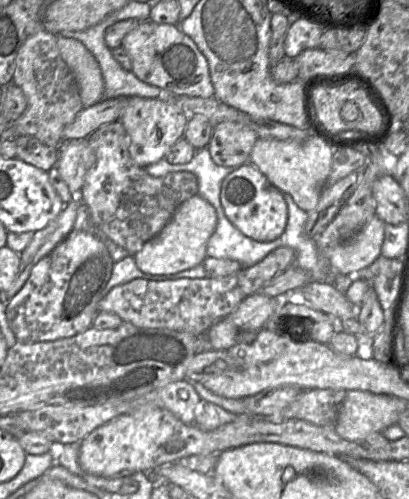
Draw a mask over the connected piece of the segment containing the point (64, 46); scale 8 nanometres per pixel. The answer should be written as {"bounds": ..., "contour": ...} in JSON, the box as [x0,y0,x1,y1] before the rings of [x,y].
{"bounds":[57,35,104,108],"contour":[[[57,35],[59,53],[73,72],[84,108],[104,100],[104,79],[98,61],[83,43]]]}

